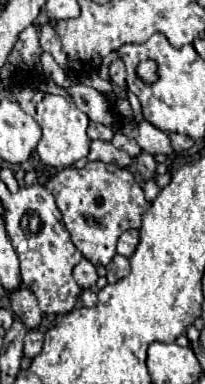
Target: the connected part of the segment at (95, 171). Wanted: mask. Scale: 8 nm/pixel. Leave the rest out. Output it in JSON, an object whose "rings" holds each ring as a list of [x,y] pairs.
{"rings":[[[87,162],[83,168],[53,170],[45,188],[55,196],[63,224],[71,234],[71,242],[93,264],[107,266],[115,252],[121,232],[141,228],[141,216],[147,212],[143,188],[127,168],[109,172],[103,162]]]}

